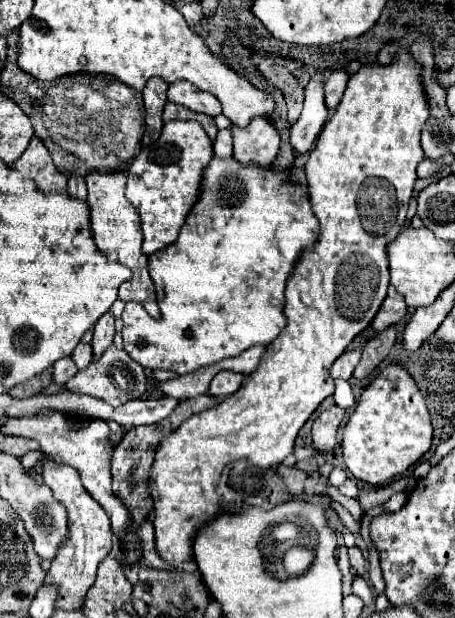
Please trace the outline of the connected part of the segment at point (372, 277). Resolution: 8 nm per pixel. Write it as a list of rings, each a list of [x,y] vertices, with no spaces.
[[[401,49],[389,65],[363,65],[355,75],[351,75],[337,111],[323,127],[305,165],[311,209],[319,219],[321,231],[315,249],[303,255],[287,283],[287,325],[275,343],[267,345],[267,353],[263,355],[257,371],[243,381],[237,393],[225,397],[209,411],[193,415],[159,443],[149,487],[155,501],[155,543],[159,555],[177,571],[181,571],[183,563],[189,559],[191,543],[197,531],[219,515],[217,487],[225,465],[234,463],[230,476],[249,469],[259,469],[263,473],[265,469],[277,467],[293,453],[299,429],[321,405],[321,401],[335,391],[335,383],[329,375],[331,365],[347,349],[351,339],[371,323],[387,295],[389,269],[385,247],[391,239],[395,239],[405,223],[407,205],[413,197],[417,181],[415,169],[425,159],[419,135],[423,131],[423,123],[431,117],[431,105],[423,89],[421,73],[423,65],[417,63],[407,49]]]

